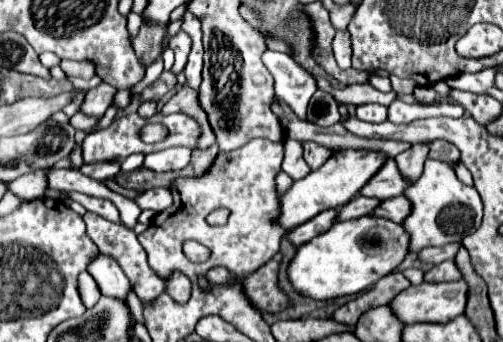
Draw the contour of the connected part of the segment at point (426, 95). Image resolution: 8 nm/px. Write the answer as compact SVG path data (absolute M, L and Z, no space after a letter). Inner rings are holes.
M418 86L414 90L414 98L420 100L420 102L424 102L424 104L434 104L434 102L440 102L440 104L458 104L450 96L440 96L432 86Z

